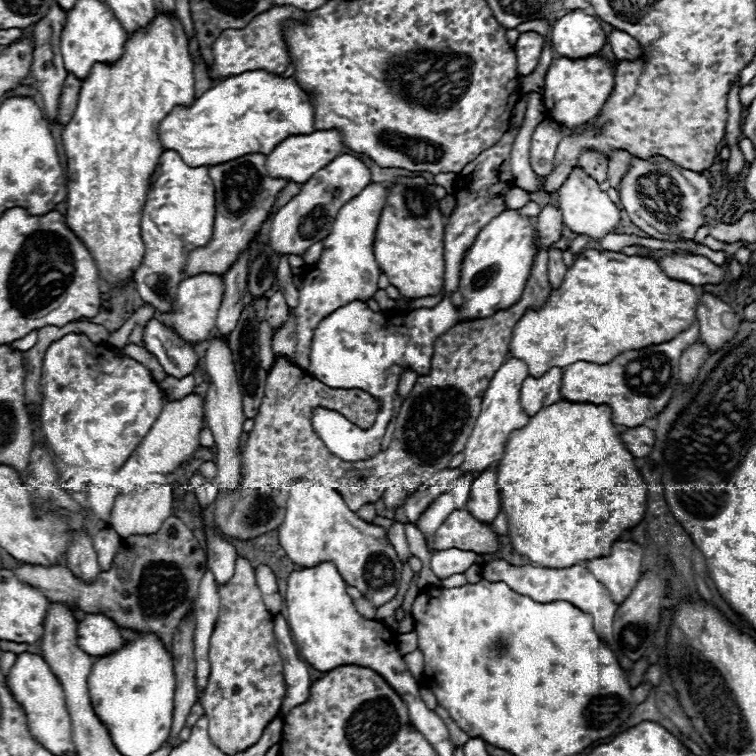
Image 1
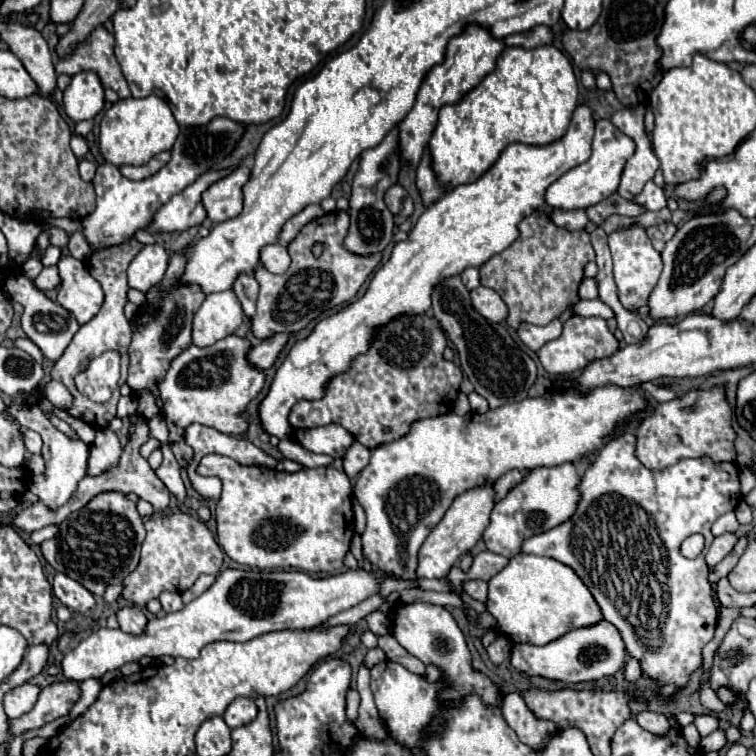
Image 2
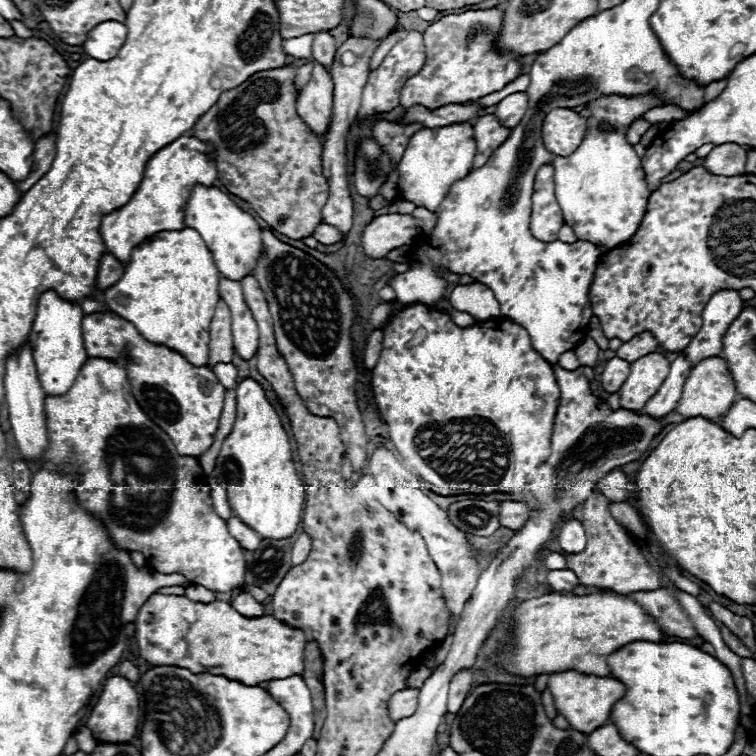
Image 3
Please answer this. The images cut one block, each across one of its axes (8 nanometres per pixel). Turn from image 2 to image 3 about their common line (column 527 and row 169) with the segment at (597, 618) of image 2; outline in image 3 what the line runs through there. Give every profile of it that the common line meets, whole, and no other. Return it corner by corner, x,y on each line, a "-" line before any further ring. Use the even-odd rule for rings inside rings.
602,96
588,104
592,118
588,118
588,134
582,144
566,158
554,158
554,182
556,198
564,212
564,222
574,228
578,240
602,244
604,248
616,248
638,232
646,212
648,184
642,170
642,162
636,156
632,144
626,142
628,126
646,110
658,106
656,98
622,98
-
608,122
614,130
606,132
598,124

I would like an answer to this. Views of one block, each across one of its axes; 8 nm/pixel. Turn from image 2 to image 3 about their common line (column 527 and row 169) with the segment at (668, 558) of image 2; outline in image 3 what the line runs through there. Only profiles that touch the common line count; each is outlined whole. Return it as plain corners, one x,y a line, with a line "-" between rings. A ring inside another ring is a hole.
548,164
538,170
534,180
530,232
536,240
554,242
558,238
558,230
562,228
562,224
562,210
554,194
554,168

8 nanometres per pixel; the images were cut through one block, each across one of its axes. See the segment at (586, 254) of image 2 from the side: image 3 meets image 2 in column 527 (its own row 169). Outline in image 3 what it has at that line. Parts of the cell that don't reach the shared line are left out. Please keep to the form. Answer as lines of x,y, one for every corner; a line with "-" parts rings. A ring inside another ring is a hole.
294,64
256,72
238,88
222,92
192,132
214,144
218,180
228,192
252,204
272,230
304,240
322,222
320,210
328,198
328,182
322,174
322,152
308,152
314,134
296,114
296,74

